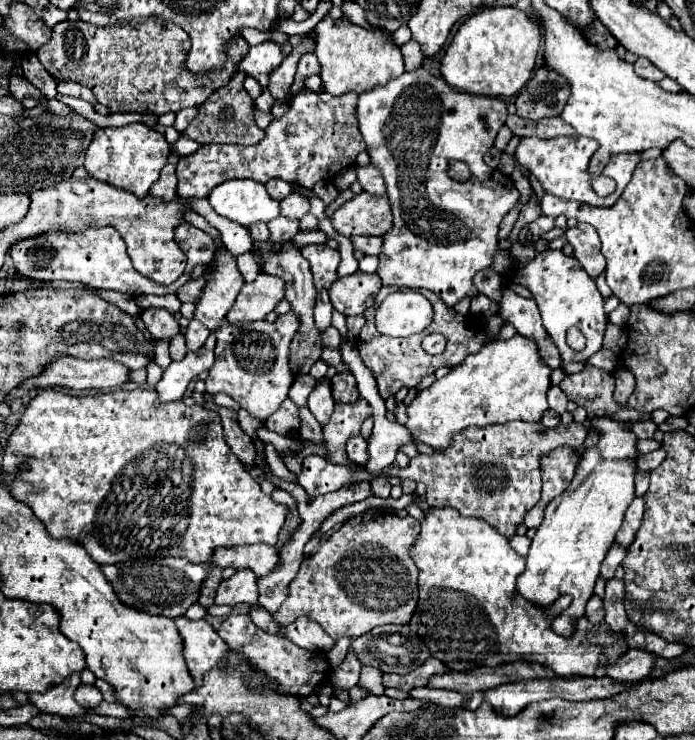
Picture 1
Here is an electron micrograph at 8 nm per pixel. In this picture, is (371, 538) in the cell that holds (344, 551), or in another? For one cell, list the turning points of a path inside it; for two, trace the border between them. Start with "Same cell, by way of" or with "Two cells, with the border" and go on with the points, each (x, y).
Same cell, by way of (357, 543)

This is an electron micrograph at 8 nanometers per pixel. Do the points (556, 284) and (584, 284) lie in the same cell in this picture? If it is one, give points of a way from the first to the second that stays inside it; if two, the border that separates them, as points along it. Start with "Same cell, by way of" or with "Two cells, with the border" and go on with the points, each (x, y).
Same cell, by way of (580, 288)

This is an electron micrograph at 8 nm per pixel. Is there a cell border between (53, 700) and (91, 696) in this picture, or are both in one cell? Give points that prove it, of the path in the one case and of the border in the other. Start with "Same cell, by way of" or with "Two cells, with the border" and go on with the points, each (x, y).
Two cells, with the border (82, 684), (75, 690), (74, 697), (77, 701), (77, 704), (79, 704), (79, 706), (82, 706), (84, 709), (87, 710)

